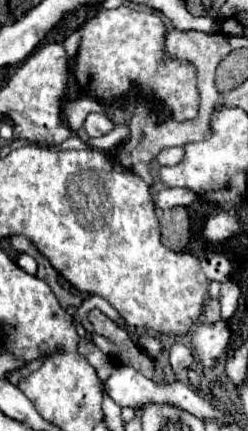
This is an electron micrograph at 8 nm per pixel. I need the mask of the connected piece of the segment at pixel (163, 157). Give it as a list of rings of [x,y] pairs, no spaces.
[[[165,148],[157,154],[157,162],[161,166],[175,166],[177,162],[181,162],[183,158],[183,150],[181,148]]]

